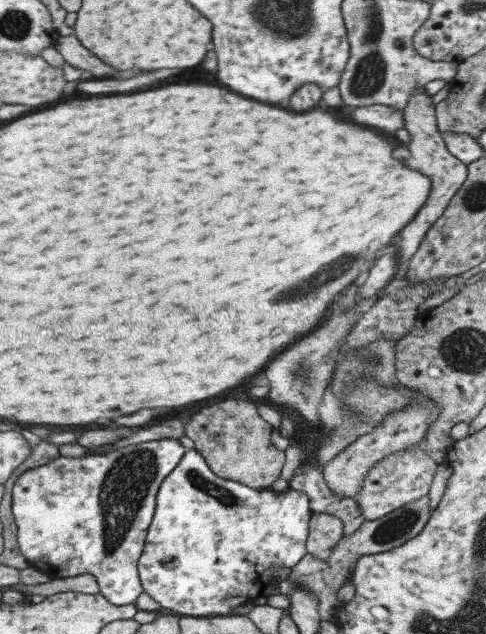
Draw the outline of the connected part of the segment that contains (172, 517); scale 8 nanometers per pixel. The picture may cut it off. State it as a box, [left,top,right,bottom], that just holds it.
[137,450,311,617]

